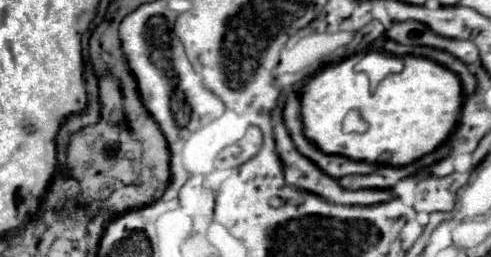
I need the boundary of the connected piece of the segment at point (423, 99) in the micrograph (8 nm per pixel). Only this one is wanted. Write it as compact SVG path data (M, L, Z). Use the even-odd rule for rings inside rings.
M350 56L336 64L328 64L322 70L318 70L304 86L304 92L300 98L302 100L302 108L300 108L302 126L304 126L306 138L314 142L318 150L324 150L324 154L338 154L338 156L346 156L346 158L368 162L368 164L406 166L406 164L416 162L424 154L430 154L448 138L448 134L456 126L456 118L462 106L462 84L460 84L460 78L452 74L452 70L432 62L430 58L404 56L402 72L386 76L378 84L378 90L370 92L370 98L366 98L364 102L362 90L358 94L354 92L356 88L362 88L362 84L352 84L352 70L354 70L356 60L358 56ZM350 110L358 110L362 120L368 124L368 130L364 134L346 134L342 130L342 120Z

